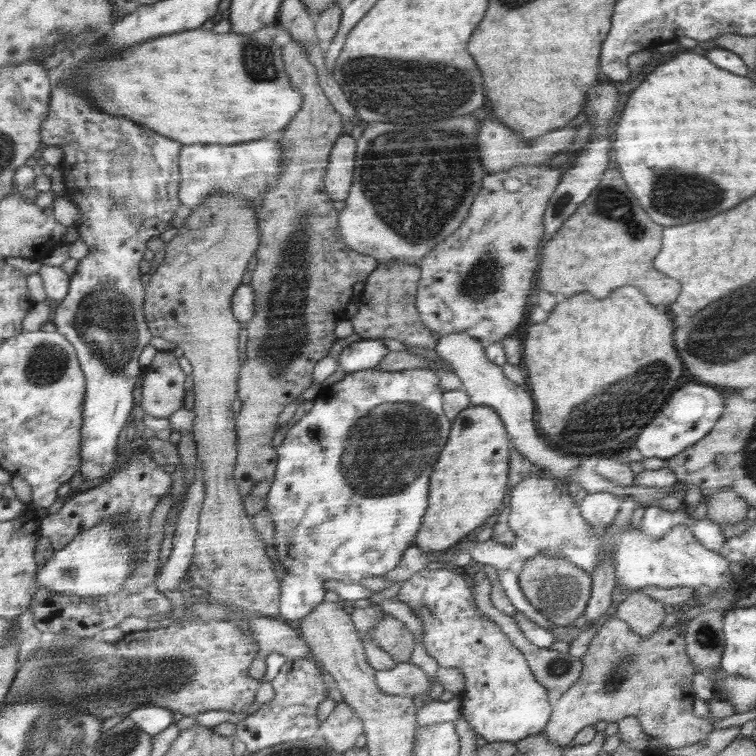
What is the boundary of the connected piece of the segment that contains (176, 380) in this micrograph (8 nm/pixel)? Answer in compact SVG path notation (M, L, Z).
M172 350L157 353L144 374L142 402L146 413L168 418L182 408L184 402L184 372L180 370Z

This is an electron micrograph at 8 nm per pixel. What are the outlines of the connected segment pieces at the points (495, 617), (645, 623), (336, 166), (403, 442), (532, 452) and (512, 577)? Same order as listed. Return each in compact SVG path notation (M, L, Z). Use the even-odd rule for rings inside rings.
M481 570L476 574L473 574L473 578L475 585L472 589L474 590L475 600L477 601L478 612L481 612L490 621L494 621L503 631L505 631L506 636L509 637L512 644L526 656L529 667L532 669L534 676L539 682L545 685L550 692L558 692L558 694L566 692L566 690L578 680L578 677L582 672L583 664L581 659L572 657L569 653L560 653L551 648L542 648L531 643L526 636L524 636L524 633L520 630L518 625L514 623L511 616L504 614L504 612L498 610L498 608L494 608L490 598L491 584L487 579L486 574Z
M637 591L619 603L616 617L639 635L651 635L662 624L666 612L664 604Z
M352 135L342 136L330 155L326 190L334 200L346 200L356 177L356 139Z
M366 369L347 373L341 380L327 387L323 386L310 410L288 430L278 447L277 476L274 478L273 488L270 488L266 510L270 513L270 520L274 524L274 547L276 560L284 569L285 575L281 582L281 612L280 618L293 625L297 625L314 612L319 604L325 602L326 580L341 580L342 582L360 583L362 578L369 578L394 571L402 560L408 548L414 545L416 534L422 526L422 518L426 512L428 500L428 478L434 470L434 464L449 440L452 431L452 421L444 411L444 388L439 376L432 369L414 369L398 372L386 372L376 369Z
M450 334L446 337L440 337L436 343L435 350L448 364L448 368L456 373L456 376L462 381L462 390L469 393L474 406L491 406L503 421L510 436L510 443L522 456L525 456L532 464L539 469L544 470L545 475L549 475L560 481L567 481L568 477L576 471L580 464L578 458L568 456L564 452L552 450L544 438L536 430L534 422L534 402L530 394L526 392L525 386L516 386L514 381L505 376L501 365L494 364L485 355L485 345L480 340L467 334Z
M513 567L506 570L497 570L496 573L498 573L498 579L504 589L504 593L506 593L506 596L510 599L510 603L512 603L516 610L524 614L524 616L540 626L540 628L544 628L544 630L552 633L554 640L558 641L559 635L555 632L554 623L548 621L545 615L536 611L524 596L518 582L519 574L517 573L517 569Z

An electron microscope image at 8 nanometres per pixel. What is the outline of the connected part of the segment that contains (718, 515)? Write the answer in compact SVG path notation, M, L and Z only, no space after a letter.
M723 489L718 493L704 493L708 512L707 519L722 526L734 526L746 519L750 504L732 489Z

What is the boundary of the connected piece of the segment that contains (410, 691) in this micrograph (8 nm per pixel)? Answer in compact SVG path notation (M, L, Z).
M409 662L397 663L395 667L388 670L377 670L375 679L381 691L390 695L410 696L417 699L418 702L432 700L429 695L431 683L428 681L426 673L418 666L412 665Z

